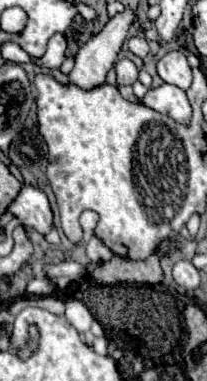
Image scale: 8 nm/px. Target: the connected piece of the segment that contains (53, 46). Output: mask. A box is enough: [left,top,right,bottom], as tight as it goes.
[35,35,67,69]

